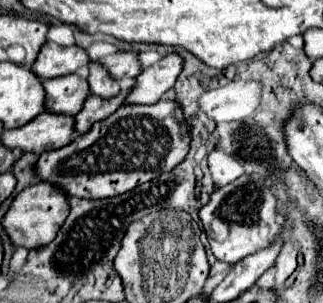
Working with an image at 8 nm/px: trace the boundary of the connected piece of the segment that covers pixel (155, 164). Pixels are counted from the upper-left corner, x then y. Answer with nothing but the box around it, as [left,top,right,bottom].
[36,100,190,198]

